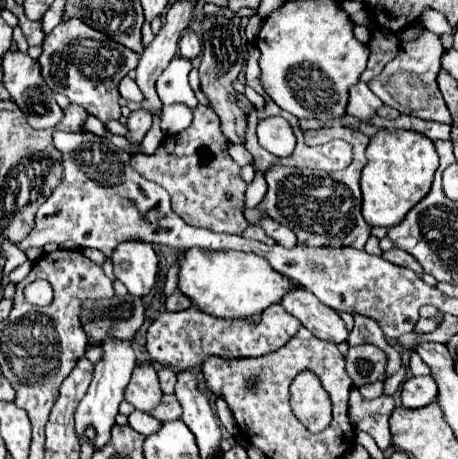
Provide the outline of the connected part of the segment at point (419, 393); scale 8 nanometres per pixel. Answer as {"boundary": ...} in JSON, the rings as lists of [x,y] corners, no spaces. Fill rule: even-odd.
{"boundary":[[[412,376],[402,384],[402,406],[422,408],[434,402],[438,396],[438,386],[432,376]]]}

